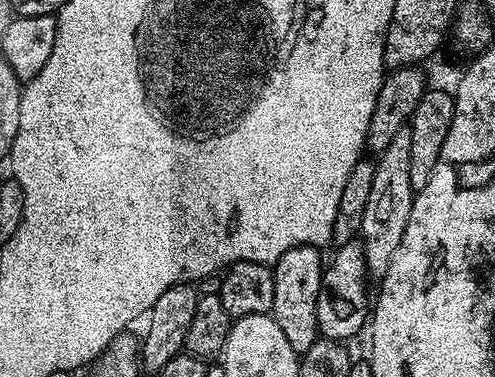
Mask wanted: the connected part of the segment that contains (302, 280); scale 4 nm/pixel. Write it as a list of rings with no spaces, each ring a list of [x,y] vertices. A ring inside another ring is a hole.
[[[295,246],[290,248],[274,264],[274,304],[272,318],[282,328],[290,348],[298,356],[303,356],[316,343],[318,337],[318,292],[324,279],[325,259],[320,259],[321,251],[314,246]]]

